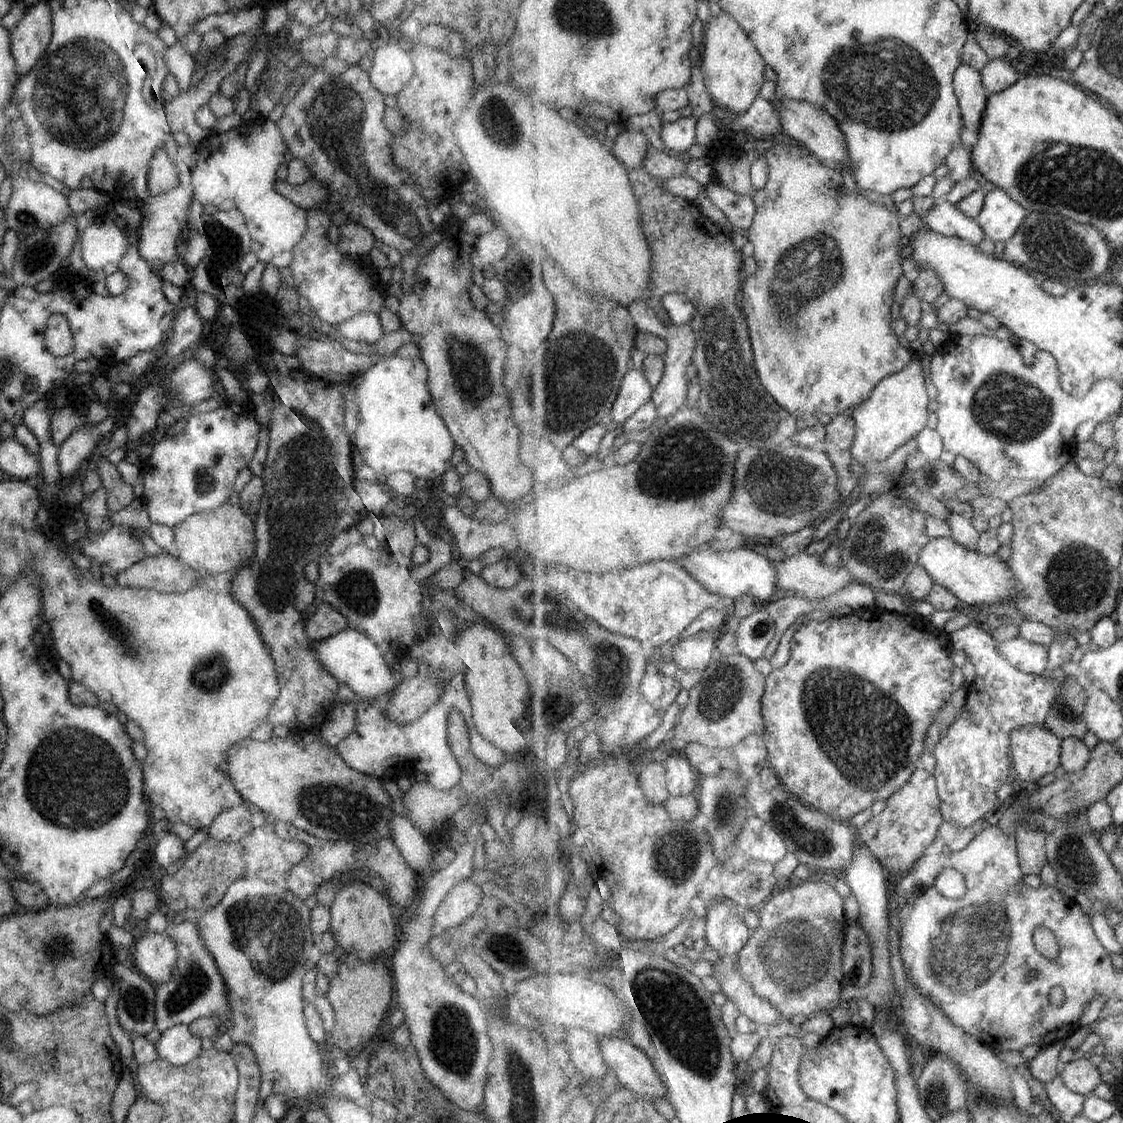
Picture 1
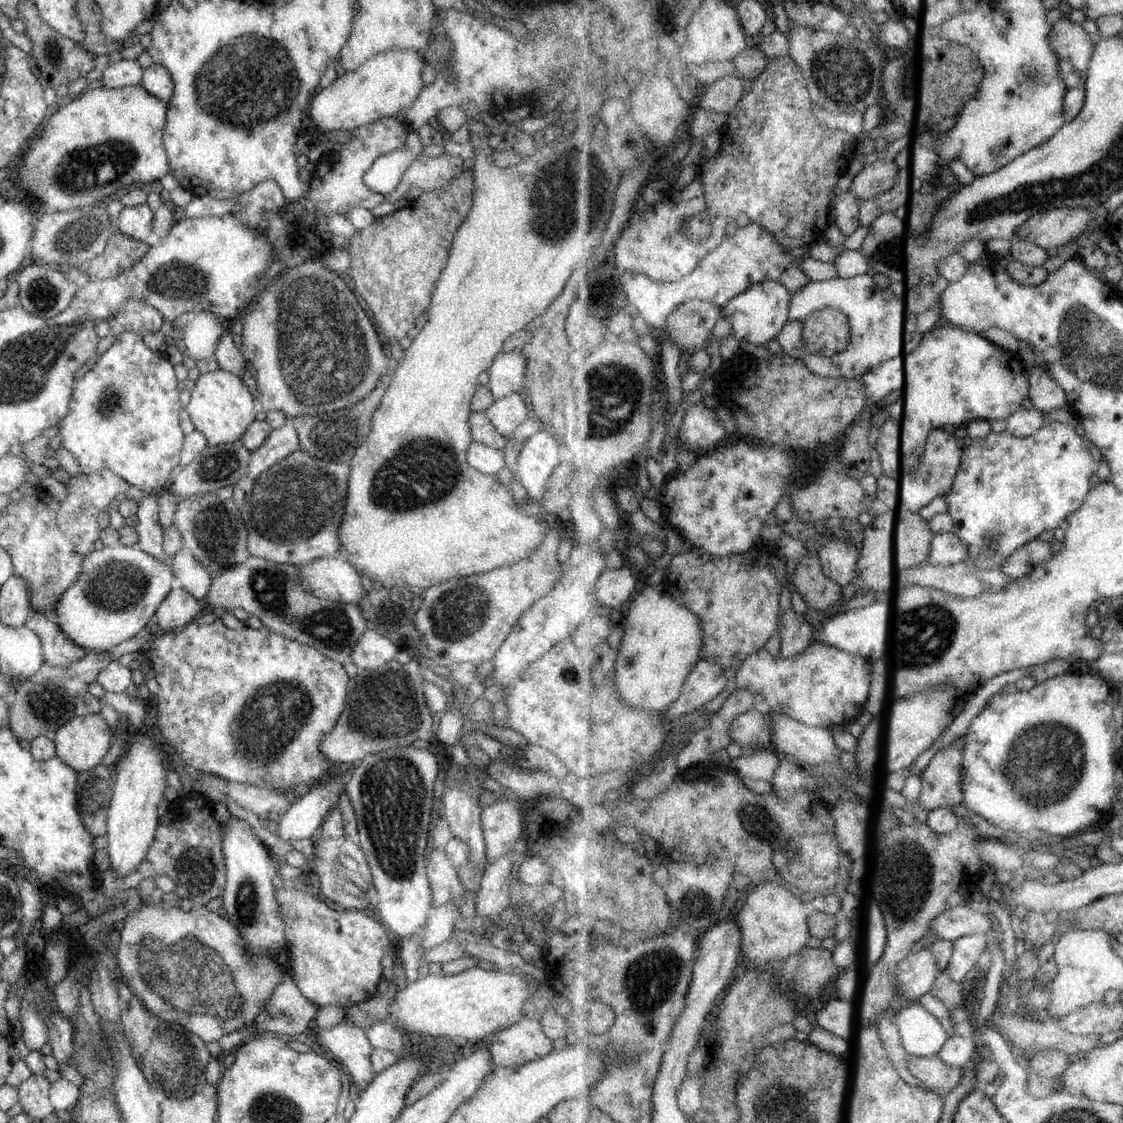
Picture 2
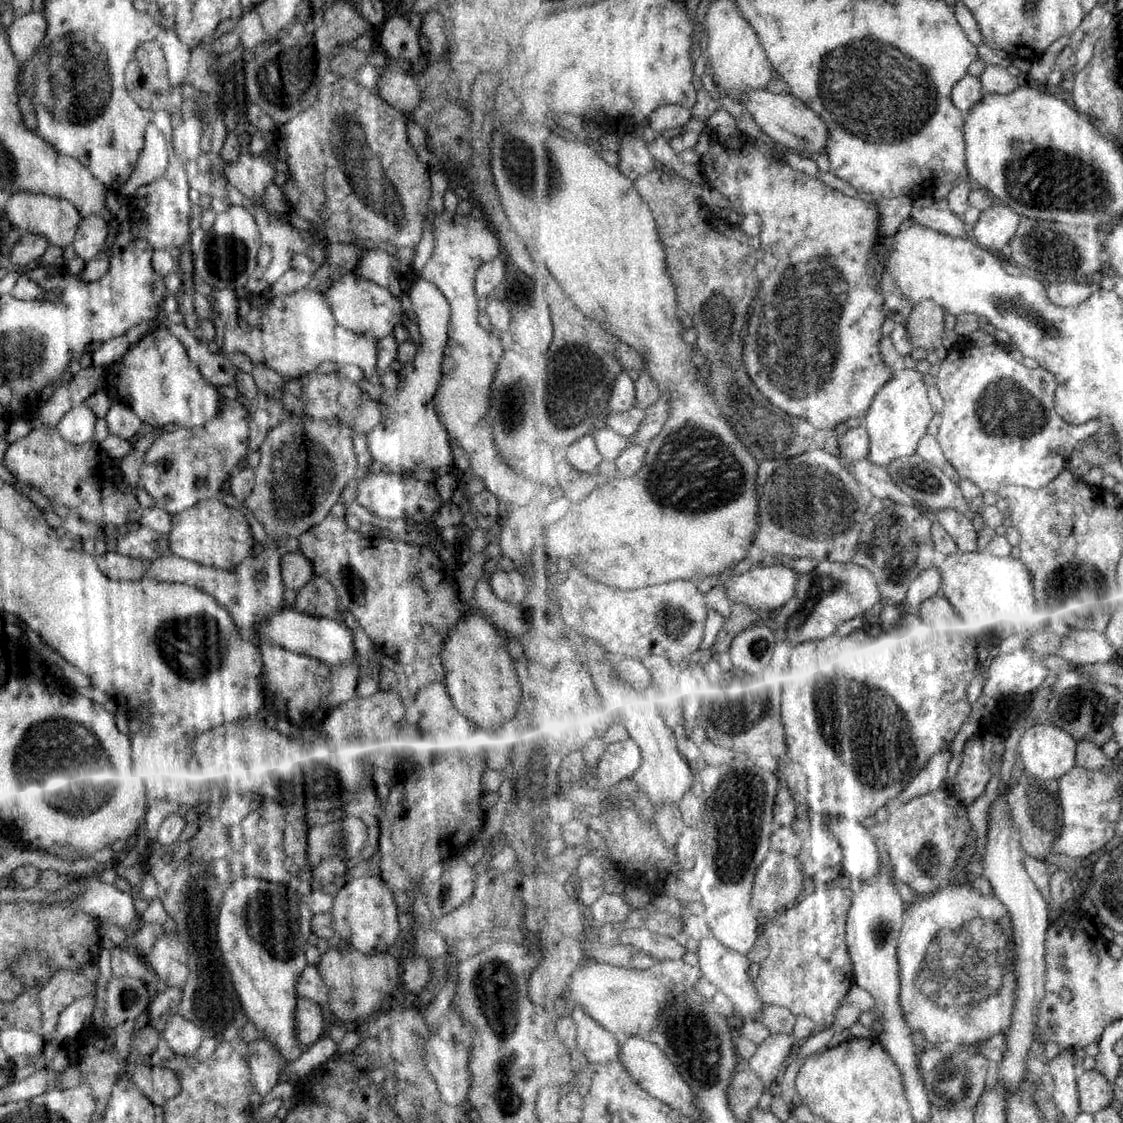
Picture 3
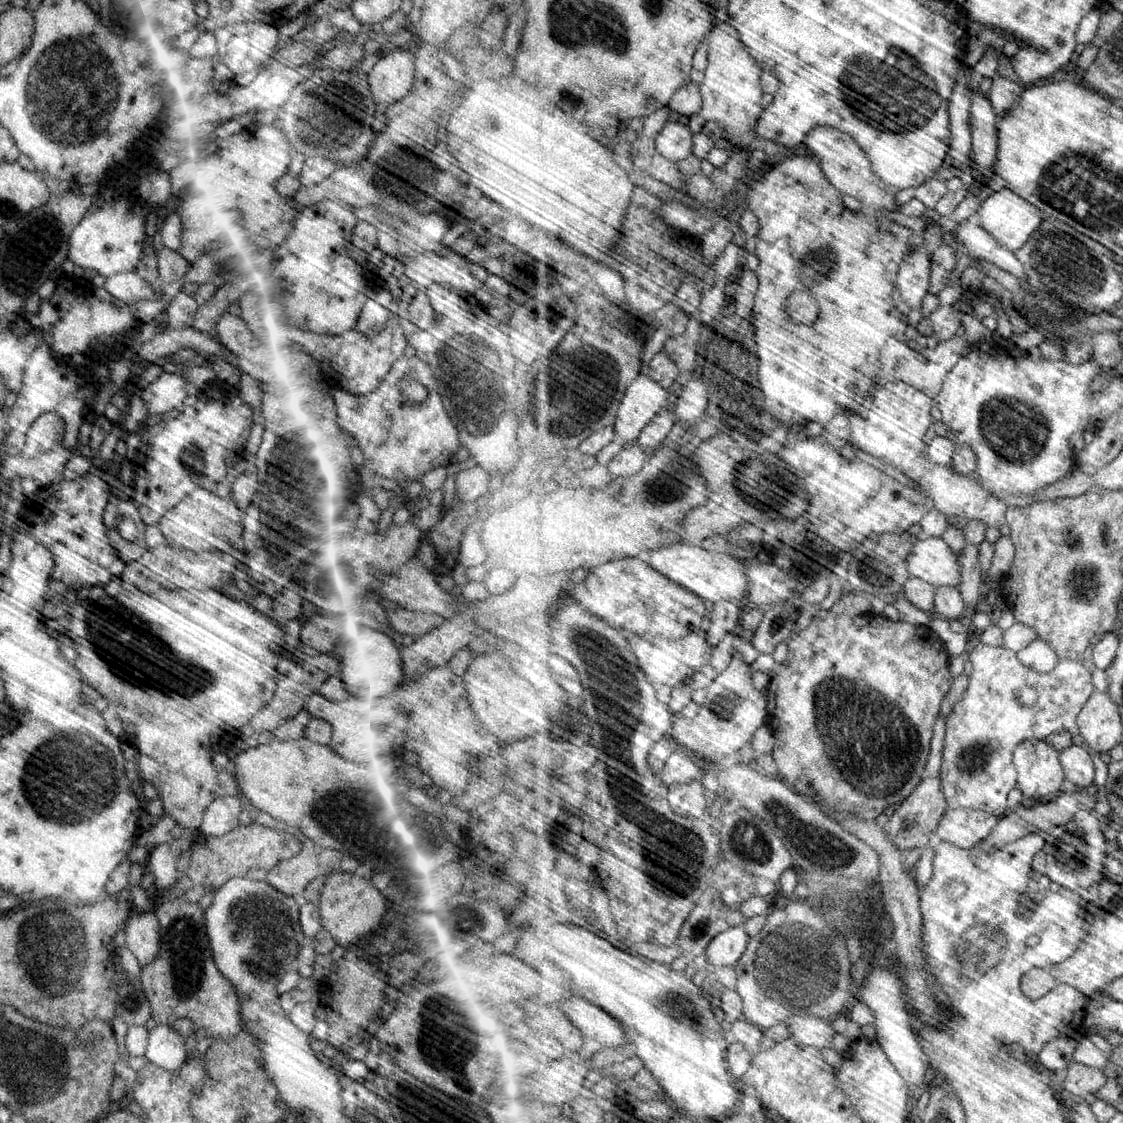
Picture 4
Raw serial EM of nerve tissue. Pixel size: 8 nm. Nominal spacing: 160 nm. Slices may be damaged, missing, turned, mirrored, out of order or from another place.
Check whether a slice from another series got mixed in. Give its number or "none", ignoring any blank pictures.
none

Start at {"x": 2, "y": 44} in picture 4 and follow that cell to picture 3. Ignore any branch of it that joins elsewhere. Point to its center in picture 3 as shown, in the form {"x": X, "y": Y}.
{"x": 25, "y": 33}

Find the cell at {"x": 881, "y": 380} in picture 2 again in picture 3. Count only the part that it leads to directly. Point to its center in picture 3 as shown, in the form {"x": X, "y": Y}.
{"x": 216, "y": 368}

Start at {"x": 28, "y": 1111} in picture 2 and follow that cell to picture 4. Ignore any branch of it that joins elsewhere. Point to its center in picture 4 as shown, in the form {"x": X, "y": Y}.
{"x": 1081, "y": 1080}

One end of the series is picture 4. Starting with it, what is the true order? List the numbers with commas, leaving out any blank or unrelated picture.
4, 1, 3, 2

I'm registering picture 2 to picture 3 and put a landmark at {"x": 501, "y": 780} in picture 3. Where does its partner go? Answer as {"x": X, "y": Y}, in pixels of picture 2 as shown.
{"x": 637, "y": 782}

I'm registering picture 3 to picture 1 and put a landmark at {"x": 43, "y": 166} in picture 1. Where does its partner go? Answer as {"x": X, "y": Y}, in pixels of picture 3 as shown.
{"x": 31, "y": 155}

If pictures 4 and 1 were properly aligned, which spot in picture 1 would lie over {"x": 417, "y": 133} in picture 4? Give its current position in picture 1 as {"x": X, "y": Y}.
{"x": 413, "y": 129}

